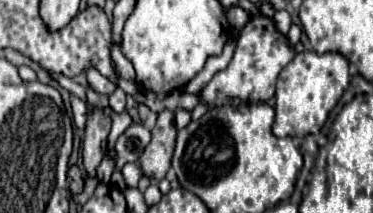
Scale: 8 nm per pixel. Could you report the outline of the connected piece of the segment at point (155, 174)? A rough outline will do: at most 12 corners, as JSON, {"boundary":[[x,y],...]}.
{"boundary":[[162,110],[138,160],[154,182],[166,176],[176,144],[174,112]]}

